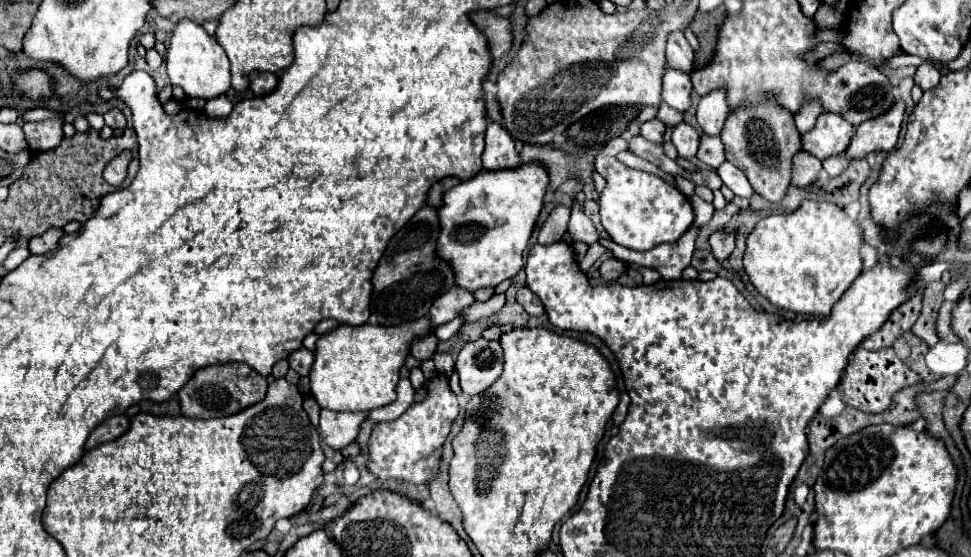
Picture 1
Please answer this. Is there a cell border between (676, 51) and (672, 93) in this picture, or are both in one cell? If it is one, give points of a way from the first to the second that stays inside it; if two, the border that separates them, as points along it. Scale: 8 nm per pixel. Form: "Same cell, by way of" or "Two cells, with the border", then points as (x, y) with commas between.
Two cells, with the border (668, 68), (673, 68), (679, 71), (683, 71), (683, 73), (690, 74)

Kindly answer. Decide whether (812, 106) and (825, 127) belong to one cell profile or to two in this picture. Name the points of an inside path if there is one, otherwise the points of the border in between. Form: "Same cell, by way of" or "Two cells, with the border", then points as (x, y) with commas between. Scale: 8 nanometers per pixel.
Two cells, with the border (801, 134), (808, 133), (815, 126), (815, 123), (818, 121), (819, 115), (823, 112)

